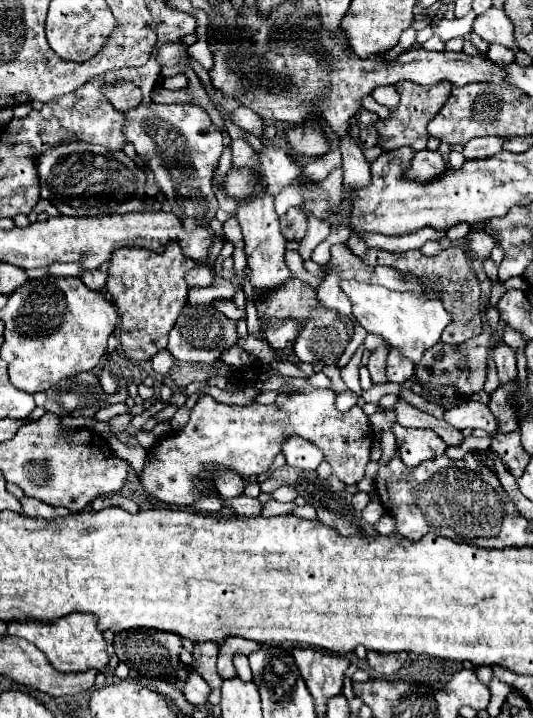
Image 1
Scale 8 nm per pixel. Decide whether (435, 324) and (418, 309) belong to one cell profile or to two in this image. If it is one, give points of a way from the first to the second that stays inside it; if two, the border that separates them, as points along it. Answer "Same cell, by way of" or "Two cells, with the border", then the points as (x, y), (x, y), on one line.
Same cell, by way of (427, 315)

